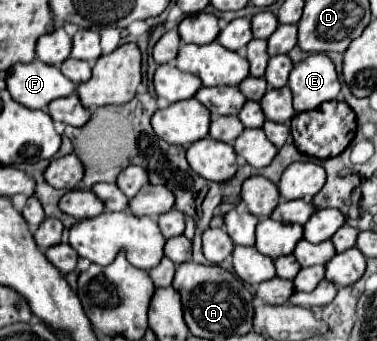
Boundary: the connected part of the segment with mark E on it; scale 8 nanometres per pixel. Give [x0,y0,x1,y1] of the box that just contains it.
[289,54,341,112]

